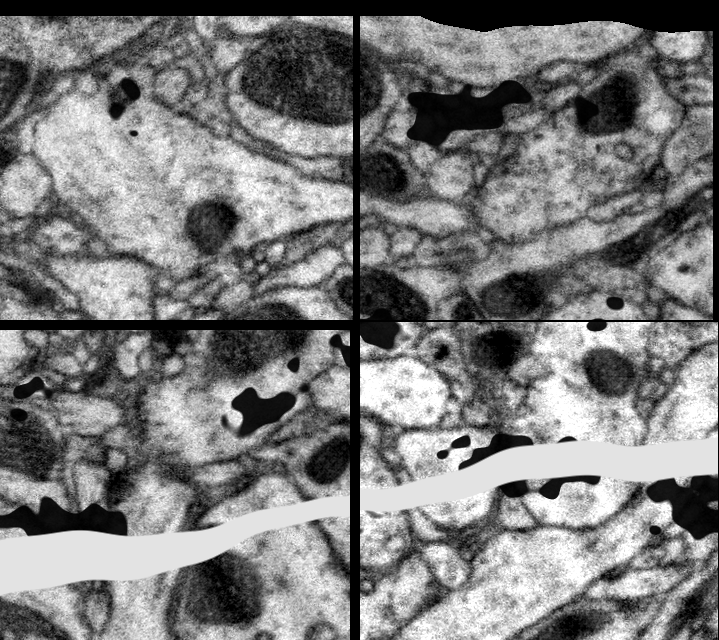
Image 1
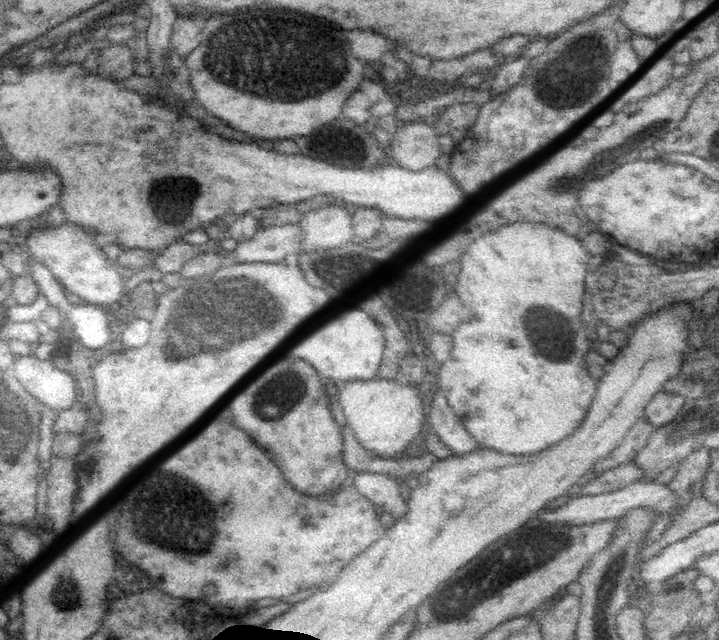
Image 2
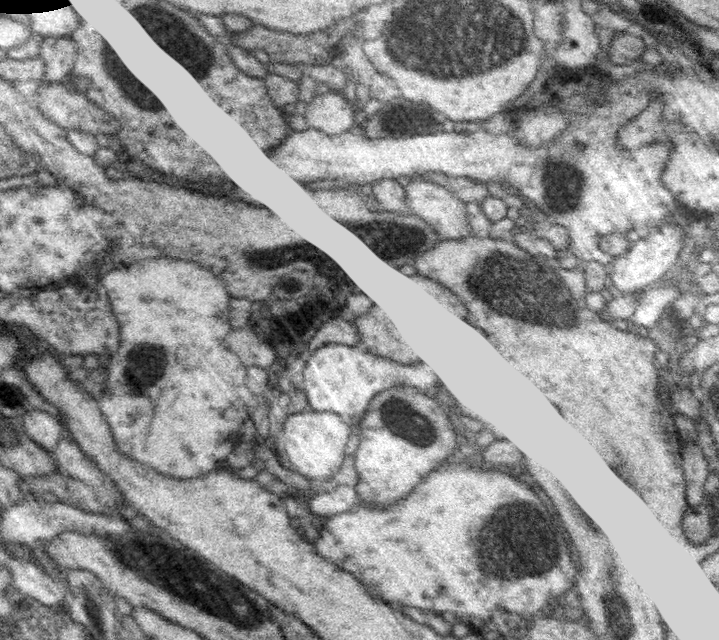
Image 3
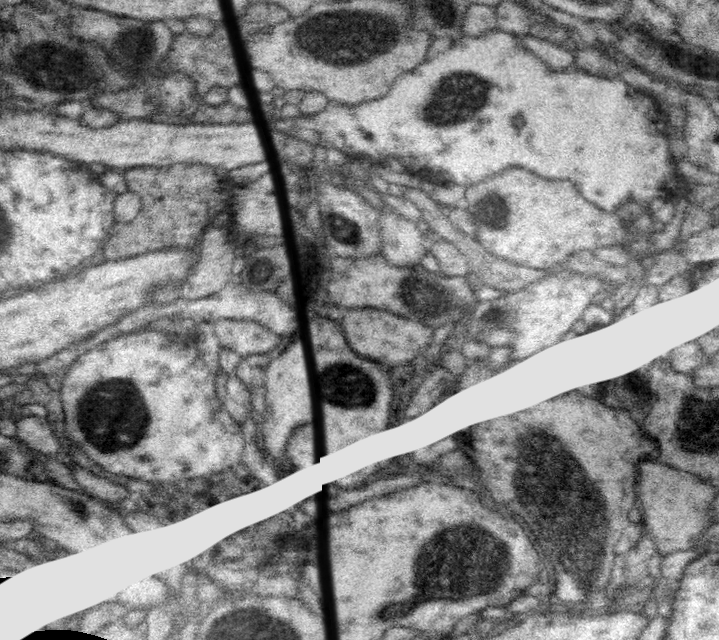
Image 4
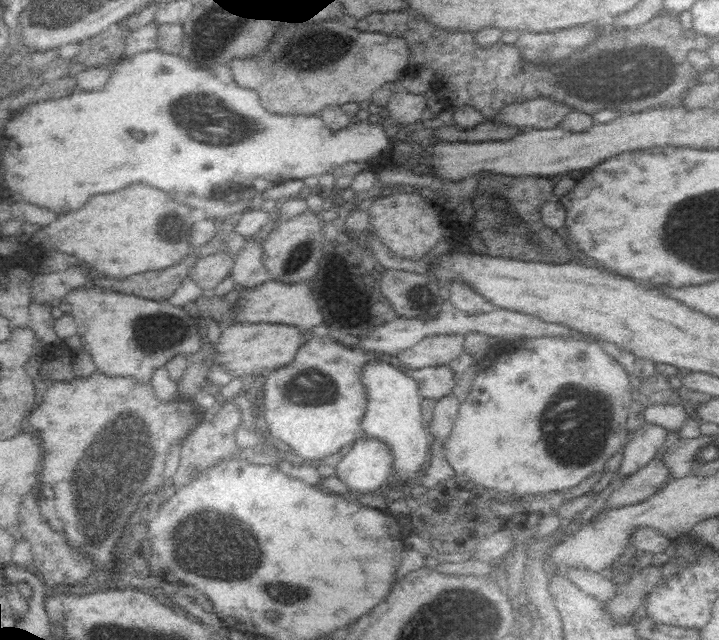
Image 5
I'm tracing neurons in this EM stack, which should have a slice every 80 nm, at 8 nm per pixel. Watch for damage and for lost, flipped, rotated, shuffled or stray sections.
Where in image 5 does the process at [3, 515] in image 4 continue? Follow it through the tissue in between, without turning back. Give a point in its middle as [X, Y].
[675, 510]

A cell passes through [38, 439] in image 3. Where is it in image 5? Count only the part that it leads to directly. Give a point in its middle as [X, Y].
[645, 444]

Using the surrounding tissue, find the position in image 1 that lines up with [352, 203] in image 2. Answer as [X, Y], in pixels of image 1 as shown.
[385, 227]

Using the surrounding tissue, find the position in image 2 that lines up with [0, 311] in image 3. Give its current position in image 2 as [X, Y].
[694, 288]

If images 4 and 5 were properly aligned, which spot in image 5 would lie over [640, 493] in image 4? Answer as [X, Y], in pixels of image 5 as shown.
[39, 463]

